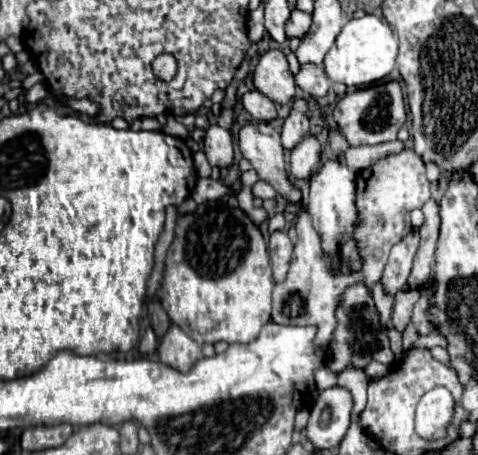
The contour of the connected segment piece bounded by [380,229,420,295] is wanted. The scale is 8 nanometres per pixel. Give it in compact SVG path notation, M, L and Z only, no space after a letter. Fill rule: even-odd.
M414 229L392 247L388 263L380 279L388 295L396 295L406 285L410 269L412 269L412 259L418 251L418 241L420 241L420 235L418 235L418 229Z

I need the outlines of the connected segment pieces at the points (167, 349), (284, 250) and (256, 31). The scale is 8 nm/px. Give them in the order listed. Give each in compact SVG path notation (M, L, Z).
M170 325L170 329L160 339L158 357L162 363L178 371L188 371L198 359L202 359L202 349L180 327Z
M274 231L270 235L270 261L272 261L272 269L274 269L274 281L280 283L284 281L286 273L288 273L288 265L290 265L290 257L292 257L292 241L288 239L288 235L284 231Z
M260 5L260 9L258 11L252 11L250 15L248 15L248 35L250 37L254 37L254 41L260 41L258 37L262 37L264 35L264 27L262 27L262 5Z

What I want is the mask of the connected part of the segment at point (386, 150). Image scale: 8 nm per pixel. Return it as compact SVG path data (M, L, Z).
M392 141L392 143L380 143L372 147L350 147L346 151L346 165L354 173L368 169L368 165L374 165L378 159L388 157L392 153L400 153L404 149L402 141Z

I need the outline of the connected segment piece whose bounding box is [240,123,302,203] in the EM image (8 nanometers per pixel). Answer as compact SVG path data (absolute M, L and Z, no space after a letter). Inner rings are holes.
M248 123L240 129L240 151L252 163L258 177L270 183L288 203L302 203L302 191L296 183L288 179L286 161L284 161L284 147L280 143L280 133L270 123Z

